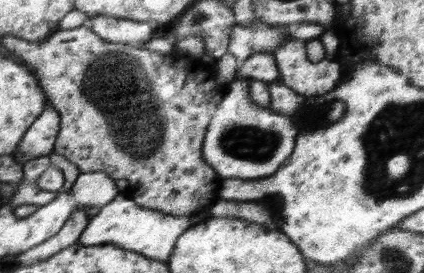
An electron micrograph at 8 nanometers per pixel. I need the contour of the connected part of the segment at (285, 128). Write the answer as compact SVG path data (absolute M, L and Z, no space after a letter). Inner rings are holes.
M236 77L228 89L230 93L219 106L215 122L207 131L207 142L203 142L202 154L207 154L207 162L215 166L215 172L222 179L253 180L271 176L289 160L301 132L291 116L263 108L250 99L251 78Z

